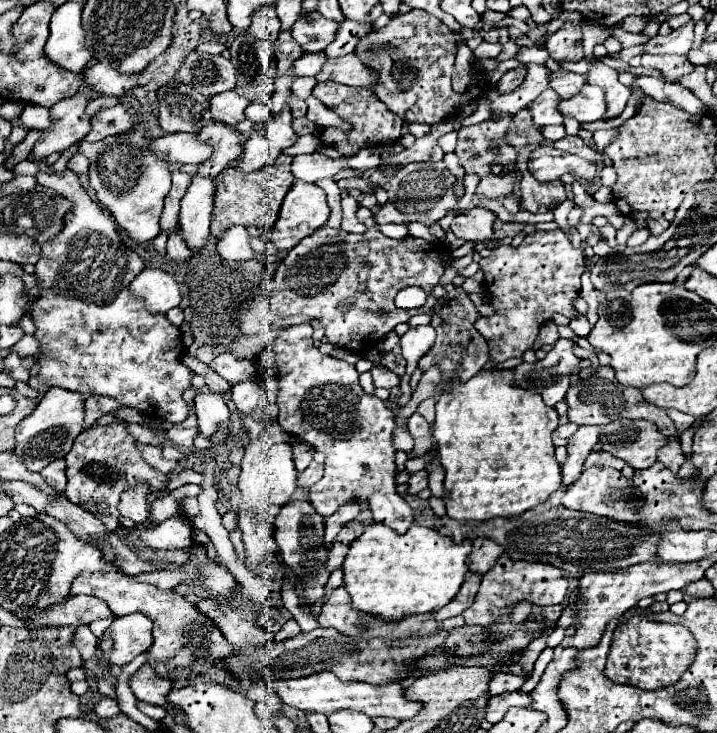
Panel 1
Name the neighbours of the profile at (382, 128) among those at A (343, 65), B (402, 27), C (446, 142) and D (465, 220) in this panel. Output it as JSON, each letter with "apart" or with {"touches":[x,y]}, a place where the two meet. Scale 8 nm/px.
{"A":{"touches":[345,84]},"B":{"touches":[394,112]},"C":"apart","D":"apart"}

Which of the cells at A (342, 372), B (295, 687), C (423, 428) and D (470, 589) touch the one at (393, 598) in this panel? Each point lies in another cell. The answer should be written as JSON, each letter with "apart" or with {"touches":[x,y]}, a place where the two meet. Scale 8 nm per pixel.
{"A":{"touches":[392,529]},"B":"apart","C":"apart","D":{"touches":[454,595]}}

